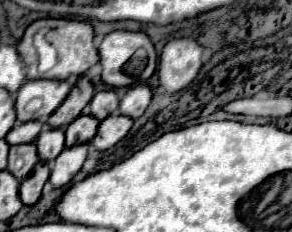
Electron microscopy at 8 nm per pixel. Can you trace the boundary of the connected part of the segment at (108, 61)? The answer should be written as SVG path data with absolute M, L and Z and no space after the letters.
M113 31L109 33L101 47L101 67L103 67L103 83L109 87L131 87L139 81L145 81L145 77L133 77L125 71L125 65L135 55L137 49L143 49L147 53L147 73L153 75L157 67L157 51L151 39L145 33L131 33L131 31Z

